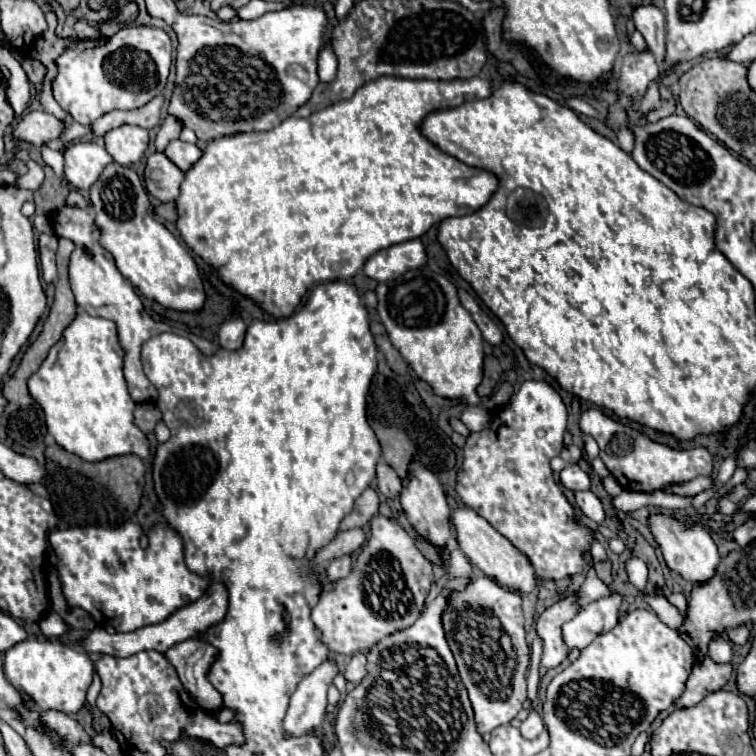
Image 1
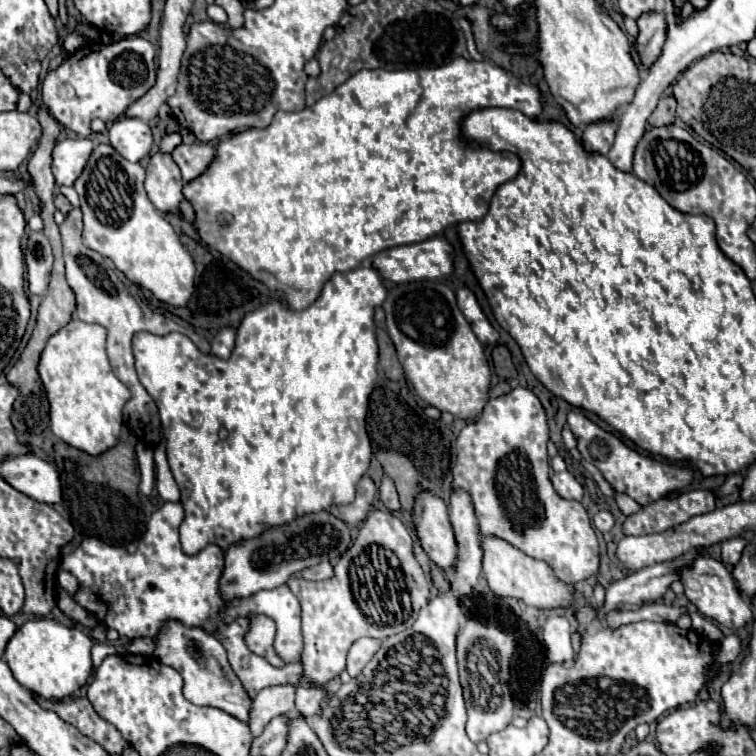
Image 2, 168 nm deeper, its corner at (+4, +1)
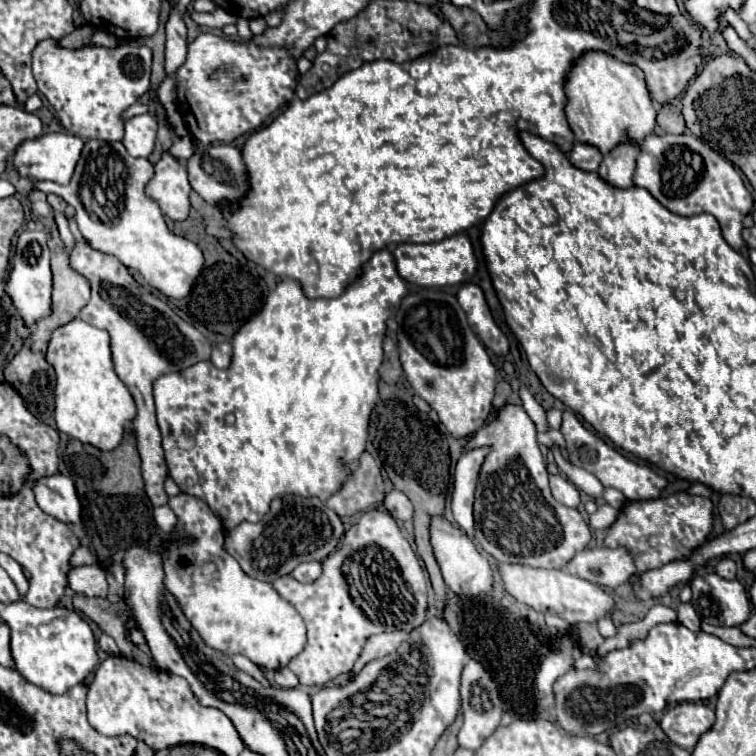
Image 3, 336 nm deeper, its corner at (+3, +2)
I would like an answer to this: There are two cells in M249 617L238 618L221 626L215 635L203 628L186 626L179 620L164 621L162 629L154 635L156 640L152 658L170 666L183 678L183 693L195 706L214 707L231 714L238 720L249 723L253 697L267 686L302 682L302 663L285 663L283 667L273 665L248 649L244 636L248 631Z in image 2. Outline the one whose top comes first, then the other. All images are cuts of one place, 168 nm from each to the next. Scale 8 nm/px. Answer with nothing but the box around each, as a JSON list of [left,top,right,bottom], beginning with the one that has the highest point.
[[215,617,302,697],[152,620,253,723]]

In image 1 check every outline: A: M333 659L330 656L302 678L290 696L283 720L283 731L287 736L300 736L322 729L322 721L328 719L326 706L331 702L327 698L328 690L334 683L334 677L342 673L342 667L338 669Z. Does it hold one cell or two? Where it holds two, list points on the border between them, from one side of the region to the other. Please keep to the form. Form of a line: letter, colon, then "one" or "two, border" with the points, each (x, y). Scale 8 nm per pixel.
A: one

